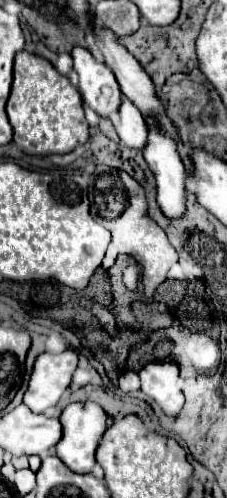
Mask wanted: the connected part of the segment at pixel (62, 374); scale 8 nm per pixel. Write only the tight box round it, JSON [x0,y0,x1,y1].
[24,348,78,414]

